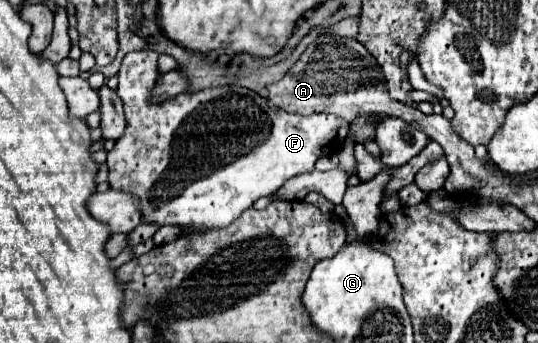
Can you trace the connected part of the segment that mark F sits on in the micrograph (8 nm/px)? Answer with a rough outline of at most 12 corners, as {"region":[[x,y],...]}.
{"region":[[117,73],[111,189],[143,221],[227,227],[337,153],[349,123],[239,85],[151,103]]}

